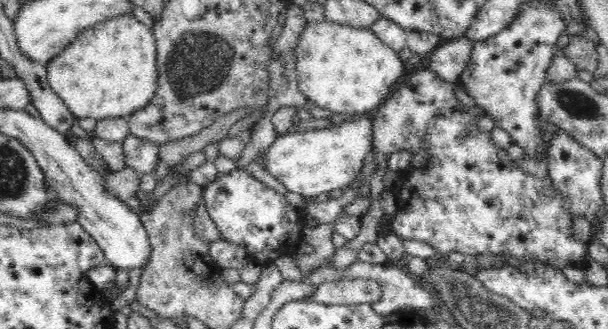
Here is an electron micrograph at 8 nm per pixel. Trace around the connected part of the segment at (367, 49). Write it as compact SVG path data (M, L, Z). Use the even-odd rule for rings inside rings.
M327 20L307 22L298 40L295 68L300 91L308 103L312 102L321 109L328 109L335 114L373 114L387 100L386 96L388 96L392 84L404 74L404 66L399 54L392 48L385 46L371 28L352 28Z

